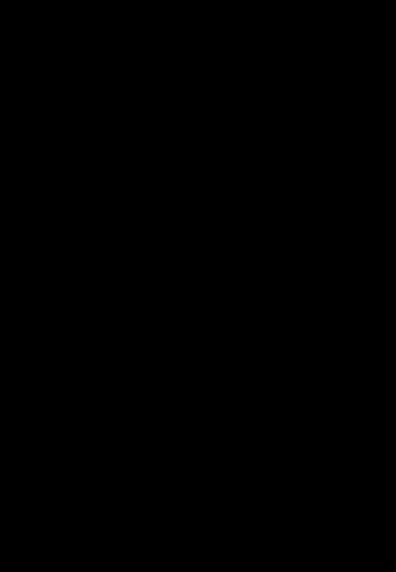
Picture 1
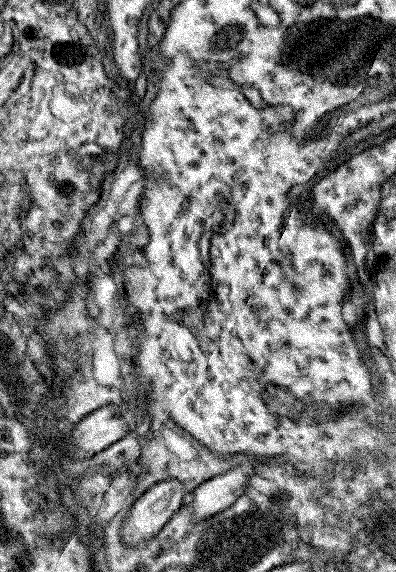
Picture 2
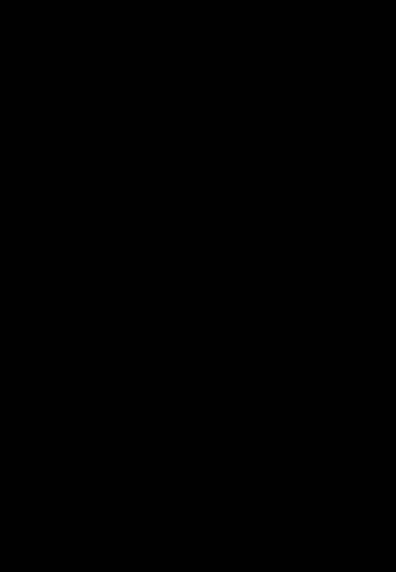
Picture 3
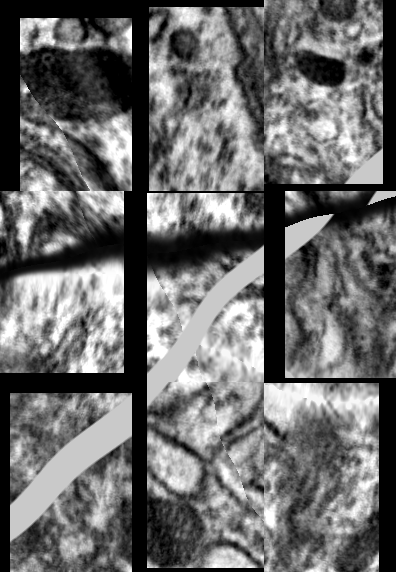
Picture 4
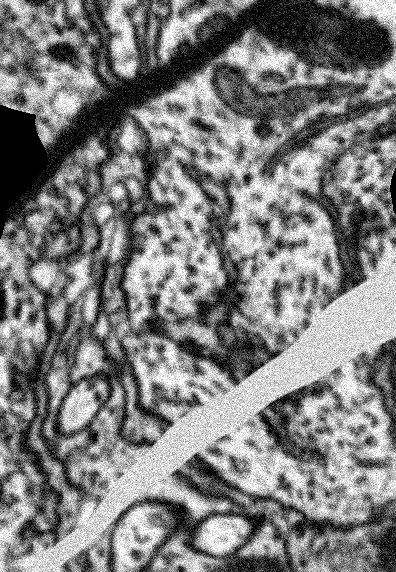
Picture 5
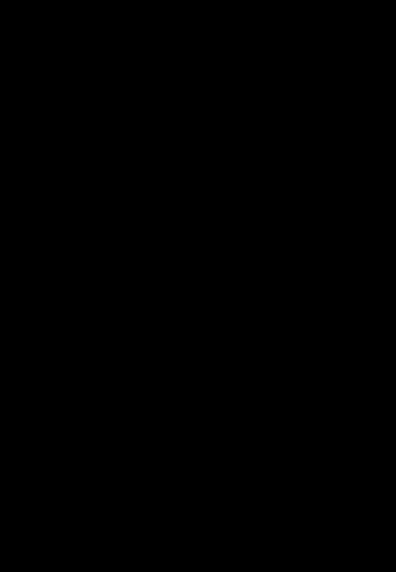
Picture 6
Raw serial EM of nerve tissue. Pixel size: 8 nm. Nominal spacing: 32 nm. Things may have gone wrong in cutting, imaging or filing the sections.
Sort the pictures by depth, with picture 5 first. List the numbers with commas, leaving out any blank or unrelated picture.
5, 2, 4

